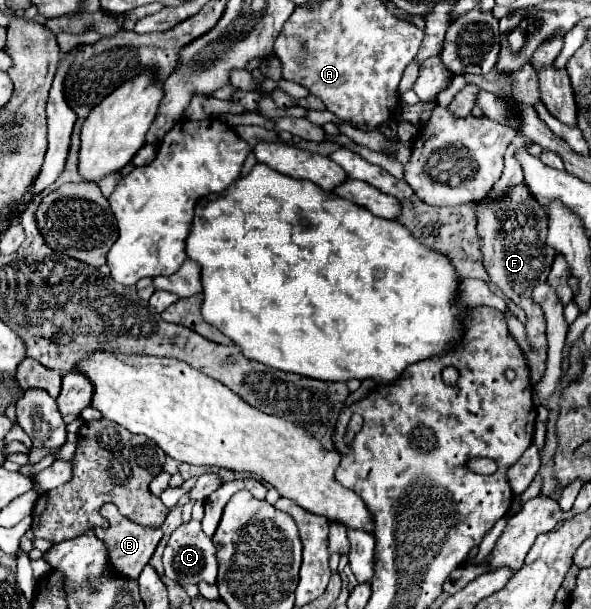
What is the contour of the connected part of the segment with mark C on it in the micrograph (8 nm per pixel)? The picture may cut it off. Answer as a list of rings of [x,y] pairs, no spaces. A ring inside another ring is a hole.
[[[191,519],[187,523],[181,523],[169,537],[165,553],[163,553],[163,567],[165,577],[179,583],[179,585],[197,585],[201,581],[215,585],[217,579],[217,559],[215,559],[215,545],[211,539],[203,533],[201,523]]]

